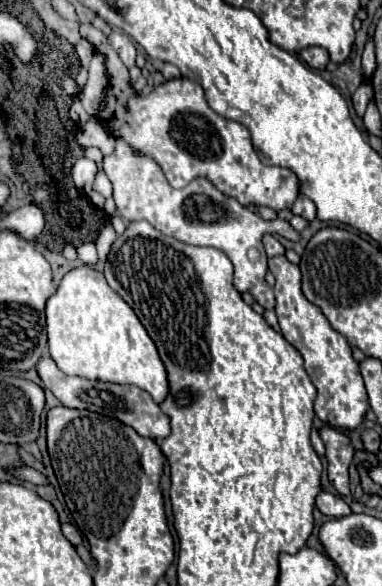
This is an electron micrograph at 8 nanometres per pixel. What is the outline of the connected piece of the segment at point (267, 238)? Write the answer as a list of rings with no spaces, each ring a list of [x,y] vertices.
[[[265,234],[265,236],[263,236],[263,244],[265,244],[265,250],[267,250],[267,256],[285,254],[285,248],[283,248],[271,234]]]

